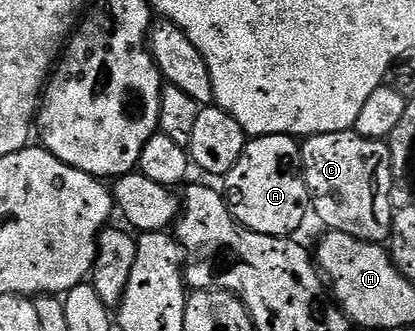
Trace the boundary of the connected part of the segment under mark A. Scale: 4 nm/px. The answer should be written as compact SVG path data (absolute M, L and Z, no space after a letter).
M286 135L251 138L244 146L238 163L222 178L222 196L228 202L228 209L232 212L232 217L250 231L271 237L296 235L296 232L303 227L304 220L310 217L308 184L304 182L300 164L300 145L297 138Z

